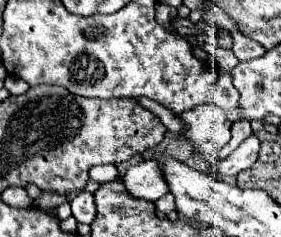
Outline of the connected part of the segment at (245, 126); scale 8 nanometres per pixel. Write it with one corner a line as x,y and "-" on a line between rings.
238,120
238,122
232,126
232,138
230,138
230,142
228,142
224,148
220,148
220,150
216,152
218,158
230,156
230,154
238,148
238,144
240,144
244,138
248,138
250,134
252,134
250,122
248,122
248,120

